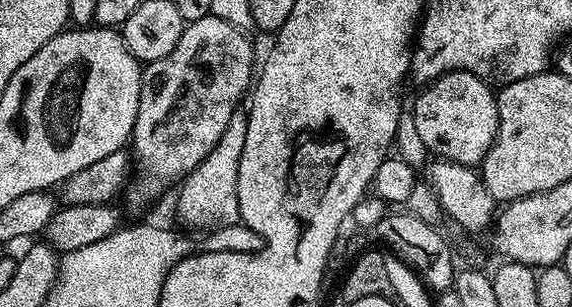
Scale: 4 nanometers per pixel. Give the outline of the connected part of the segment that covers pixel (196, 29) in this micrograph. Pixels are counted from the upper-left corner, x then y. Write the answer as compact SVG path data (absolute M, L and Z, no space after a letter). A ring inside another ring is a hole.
M211 16L202 20L194 20L185 25L182 36L178 40L178 44L174 48L174 52L170 52L166 56L162 56L162 60L154 60L147 63L143 67L140 76L140 99L138 100L138 116L134 120L134 128L130 139L130 154L134 159L134 173L131 175L130 181L122 191L122 198L125 198L130 205L136 210L144 210L151 204L155 198L160 198L164 194L167 186L175 187L177 183L183 180L192 170L198 168L210 151L218 144L222 138L223 132L230 121L231 114L241 107L240 100L249 93L250 87L254 82L254 66L252 70L252 42L245 31L234 28L230 24L226 24L226 20L218 20Z

